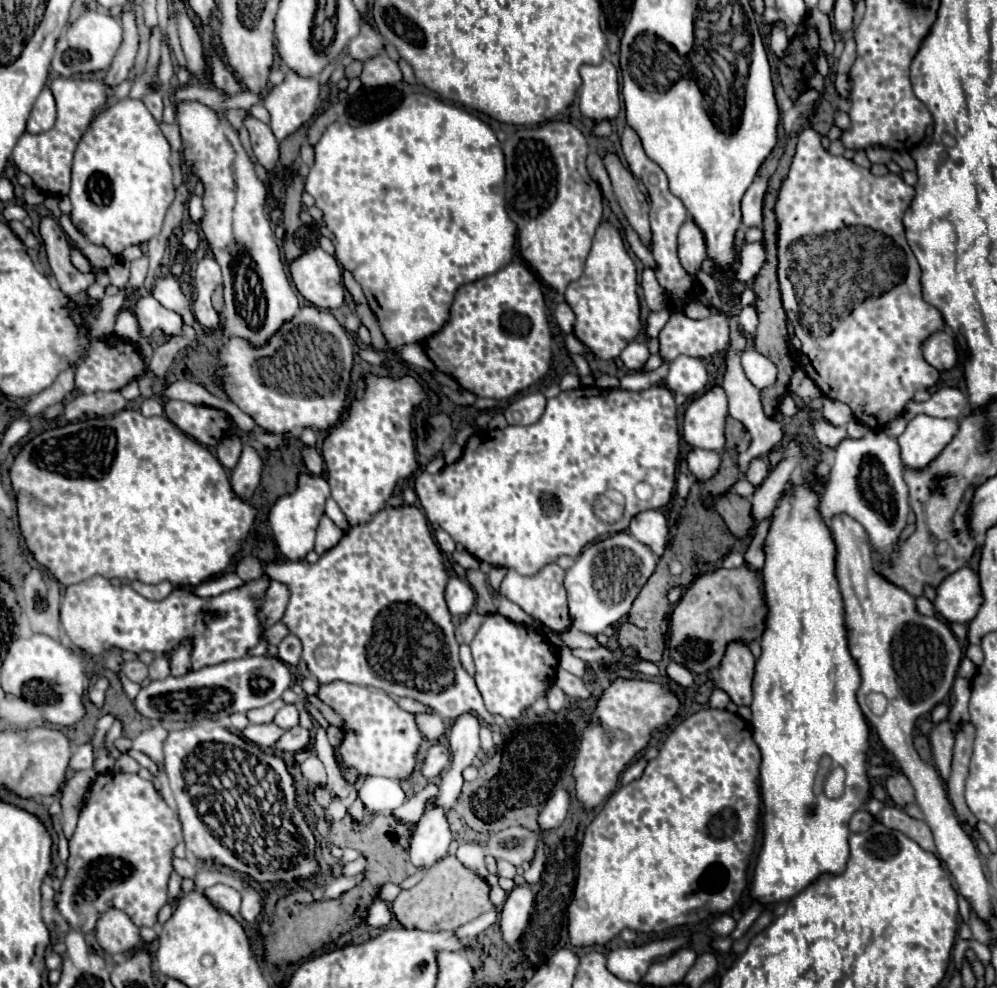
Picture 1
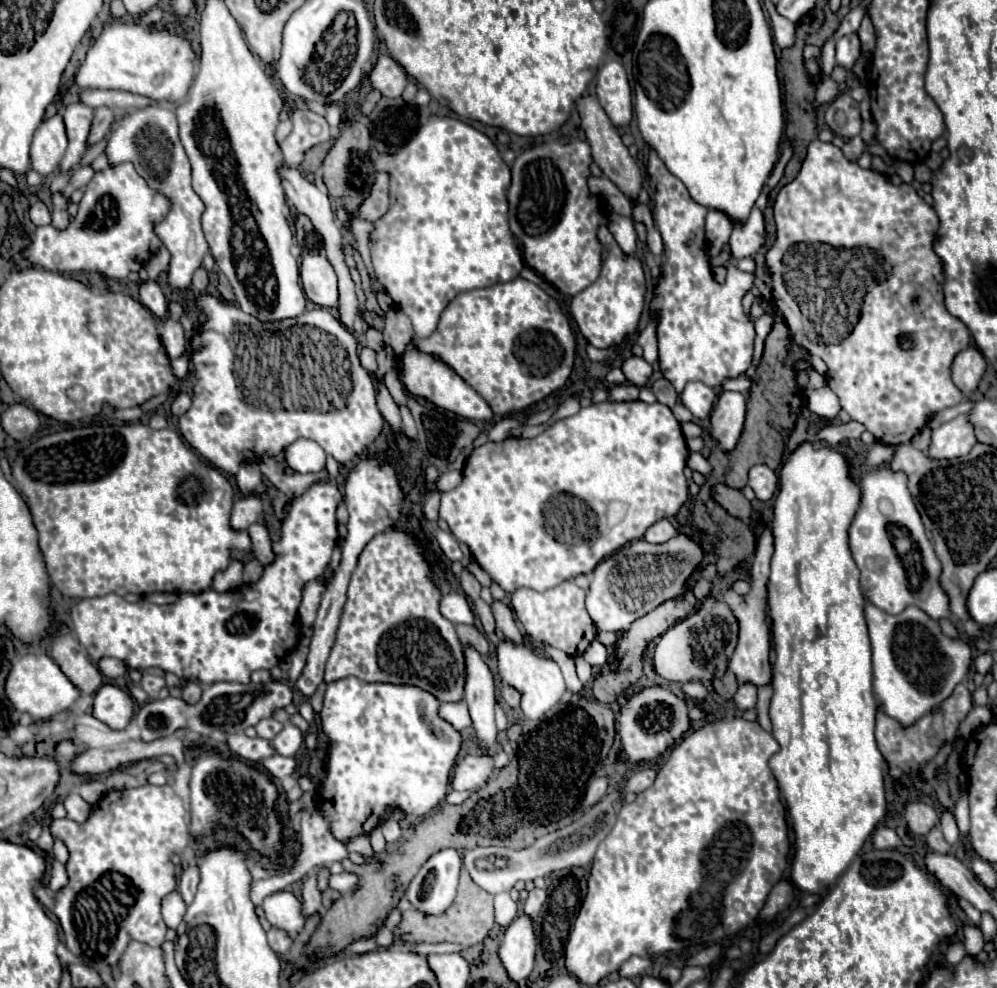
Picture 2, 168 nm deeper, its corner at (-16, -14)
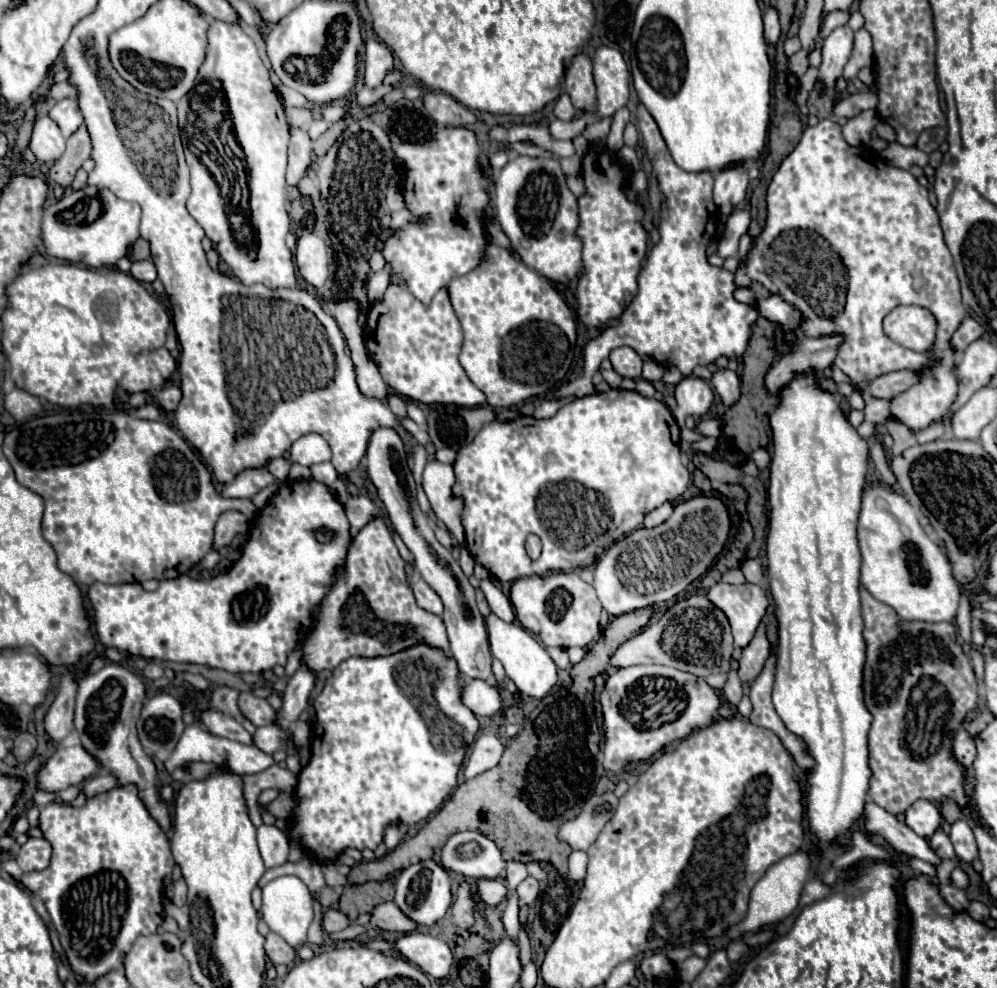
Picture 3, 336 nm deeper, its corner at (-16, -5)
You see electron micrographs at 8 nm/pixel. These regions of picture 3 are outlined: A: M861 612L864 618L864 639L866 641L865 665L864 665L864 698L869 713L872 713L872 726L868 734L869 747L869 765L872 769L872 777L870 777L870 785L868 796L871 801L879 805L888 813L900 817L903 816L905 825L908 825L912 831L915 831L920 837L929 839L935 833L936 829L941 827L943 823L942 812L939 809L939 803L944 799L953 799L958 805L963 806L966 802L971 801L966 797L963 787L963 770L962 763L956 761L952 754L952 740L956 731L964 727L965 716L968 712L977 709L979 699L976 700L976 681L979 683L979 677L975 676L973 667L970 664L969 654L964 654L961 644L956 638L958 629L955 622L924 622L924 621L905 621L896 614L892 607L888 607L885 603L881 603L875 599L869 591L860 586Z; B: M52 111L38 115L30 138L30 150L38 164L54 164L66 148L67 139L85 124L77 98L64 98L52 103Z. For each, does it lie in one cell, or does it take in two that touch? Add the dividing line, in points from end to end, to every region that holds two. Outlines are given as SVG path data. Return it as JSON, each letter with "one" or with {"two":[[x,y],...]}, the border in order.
{"A":{"two":[[938,804],[926,798],[918,798],[903,815]]},"B":{"two":[[47,111],[57,125],[66,139]]}}

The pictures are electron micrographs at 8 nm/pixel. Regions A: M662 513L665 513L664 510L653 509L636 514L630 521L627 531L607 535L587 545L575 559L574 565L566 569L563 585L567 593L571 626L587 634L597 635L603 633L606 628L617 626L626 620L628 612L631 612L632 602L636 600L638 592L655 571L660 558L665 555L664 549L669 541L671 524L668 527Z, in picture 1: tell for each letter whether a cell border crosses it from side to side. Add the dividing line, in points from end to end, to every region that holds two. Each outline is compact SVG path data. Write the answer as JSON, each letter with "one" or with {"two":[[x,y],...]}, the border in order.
{"A":{"two":[[627,531],[643,543],[659,558]]}}

